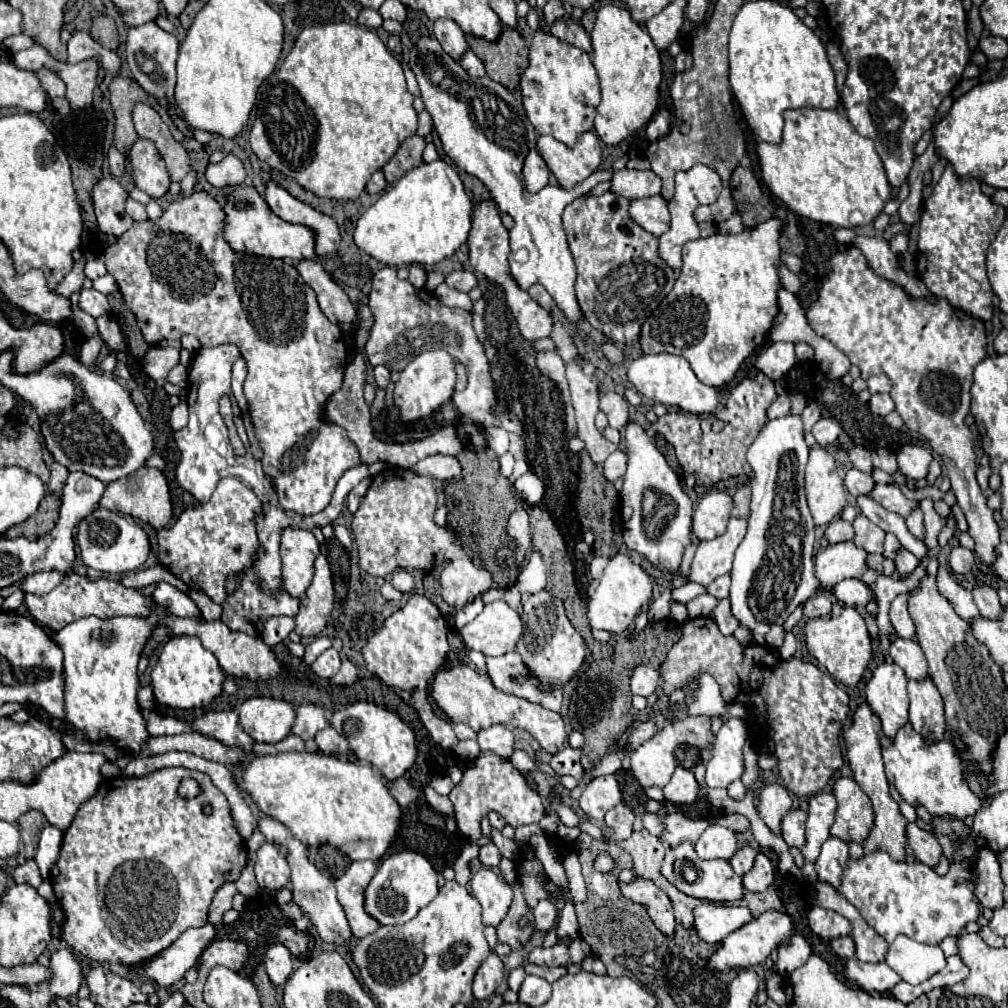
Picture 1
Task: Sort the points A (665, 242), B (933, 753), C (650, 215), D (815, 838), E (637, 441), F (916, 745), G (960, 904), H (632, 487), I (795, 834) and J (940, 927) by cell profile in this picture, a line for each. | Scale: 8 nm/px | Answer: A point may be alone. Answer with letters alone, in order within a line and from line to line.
A
B F
C
D
E H
G J
I

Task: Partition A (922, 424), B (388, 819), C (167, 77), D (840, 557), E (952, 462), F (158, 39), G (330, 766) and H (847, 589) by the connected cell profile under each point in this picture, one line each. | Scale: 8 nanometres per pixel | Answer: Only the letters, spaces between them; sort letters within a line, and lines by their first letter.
A E
B G
C F
D
H

